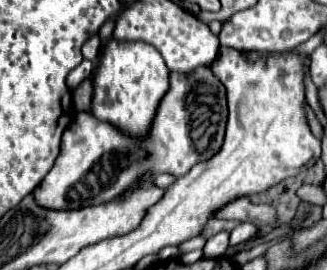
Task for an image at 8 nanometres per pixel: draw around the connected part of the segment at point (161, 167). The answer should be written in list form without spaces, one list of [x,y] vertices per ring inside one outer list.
[[[202,66],[202,70],[194,70],[190,74],[172,72],[170,90],[166,98],[162,98],[162,106],[158,106],[154,130],[150,130],[150,142],[136,144],[132,138],[118,134],[118,130],[106,122],[98,122],[94,116],[86,114],[90,110],[90,98],[92,74],[74,90],[74,104],[82,114],[78,114],[62,134],[60,154],[52,170],[32,192],[36,204],[46,210],[76,210],[92,204],[106,204],[130,188],[144,170],[184,176],[194,164],[212,158],[222,148],[228,118],[226,90],[210,68]]]

